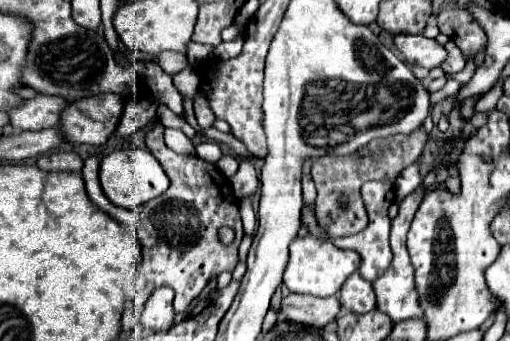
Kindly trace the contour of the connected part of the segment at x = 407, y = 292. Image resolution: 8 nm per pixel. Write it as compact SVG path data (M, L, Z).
M423 184L413 190L407 198L401 200L399 204L399 214L397 218L391 222L391 250L393 250L393 260L389 264L389 268L373 280L373 290L377 294L377 310L381 310L383 314L387 314L391 318L392 322L399 322L409 318L422 318L423 310L419 306L419 298L415 294L415 286L413 286L413 266L411 266L411 260L409 260L409 252L407 252L407 232L409 232L409 226L411 226L411 220L423 200L423 194L425 194L425 188Z

